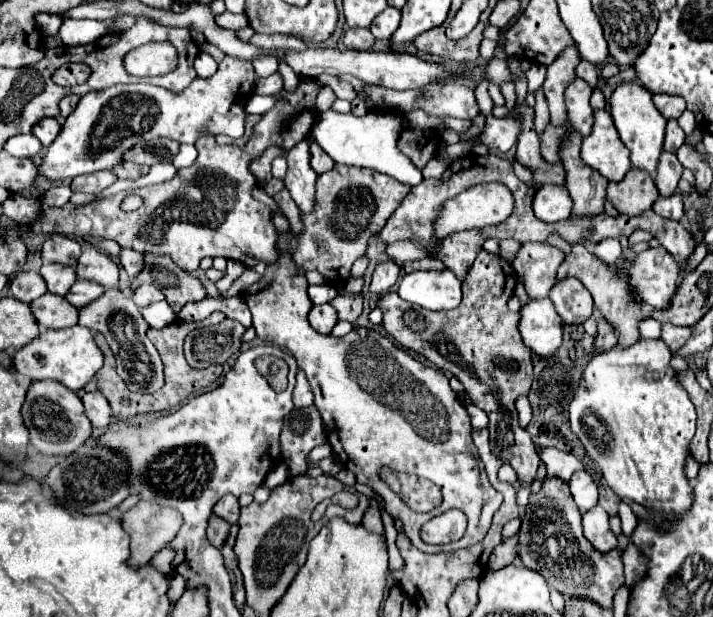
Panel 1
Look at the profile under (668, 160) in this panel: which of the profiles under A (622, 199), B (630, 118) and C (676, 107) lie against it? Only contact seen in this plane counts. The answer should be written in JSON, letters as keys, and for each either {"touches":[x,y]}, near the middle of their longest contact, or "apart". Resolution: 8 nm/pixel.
{"A":{"touches":[656,185]},"B":{"touches":[657,163]},"C":"apart"}

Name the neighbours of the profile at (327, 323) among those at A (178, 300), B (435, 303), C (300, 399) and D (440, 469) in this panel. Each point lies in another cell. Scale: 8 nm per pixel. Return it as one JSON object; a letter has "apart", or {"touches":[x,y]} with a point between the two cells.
{"A":"apart","B":"apart","C":"apart","D":{"touches":[311,325]}}

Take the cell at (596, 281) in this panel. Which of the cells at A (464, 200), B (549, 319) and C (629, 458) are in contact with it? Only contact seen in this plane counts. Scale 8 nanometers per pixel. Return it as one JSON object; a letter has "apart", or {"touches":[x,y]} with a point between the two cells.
{"A":"apart","B":"apart","C":{"touches":[627,346]}}

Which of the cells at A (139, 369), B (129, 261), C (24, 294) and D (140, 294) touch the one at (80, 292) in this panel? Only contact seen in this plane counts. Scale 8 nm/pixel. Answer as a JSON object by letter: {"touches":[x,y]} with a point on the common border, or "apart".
{"A":{"touches":[92,301]},"B":"apart","C":"apart","D":"apart"}

